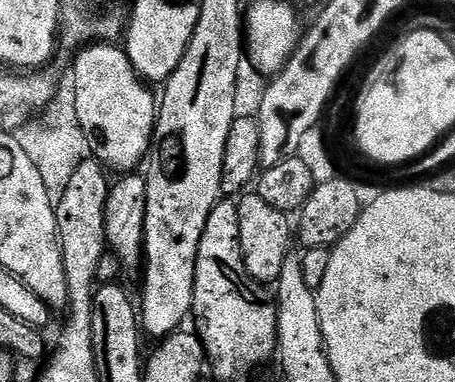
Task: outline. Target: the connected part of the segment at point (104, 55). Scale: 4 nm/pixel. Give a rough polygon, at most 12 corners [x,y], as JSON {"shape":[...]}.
{"shape":[[123,47],[72,64],[74,123],[105,169],[149,155],[158,96]]}

